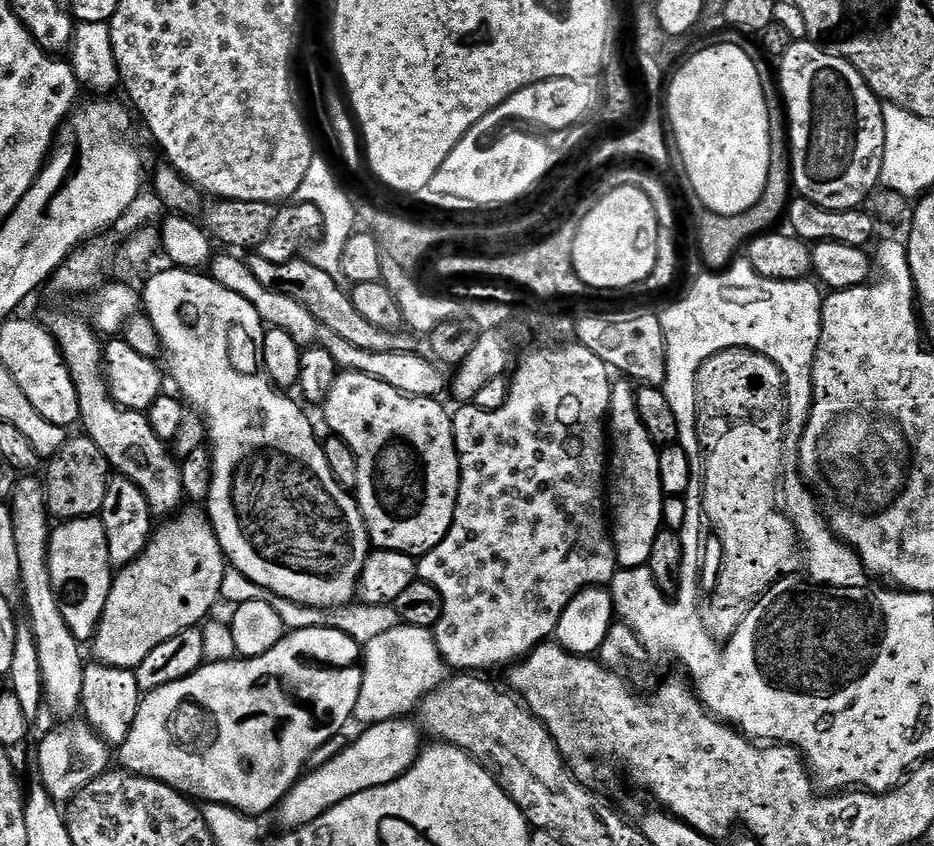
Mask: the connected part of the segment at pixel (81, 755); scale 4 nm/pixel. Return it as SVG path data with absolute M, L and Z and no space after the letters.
M78 718L69 719L61 729L52 729L38 748L38 768L43 780L42 786L58 806L67 805L84 785L109 771L111 767L111 749L107 743L86 727L83 719L76 719Z

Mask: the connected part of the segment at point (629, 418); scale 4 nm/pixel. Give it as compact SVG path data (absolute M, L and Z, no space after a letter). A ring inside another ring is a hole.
M622 384L613 385L608 415L610 439L610 472L616 478L616 486L627 497L619 510L612 528L617 565L624 570L645 567L653 554L655 540L662 531L663 518L659 511L652 511L652 498L663 495L664 487L659 471L660 452L652 444L652 434L645 421L640 419L638 400L633 392Z

